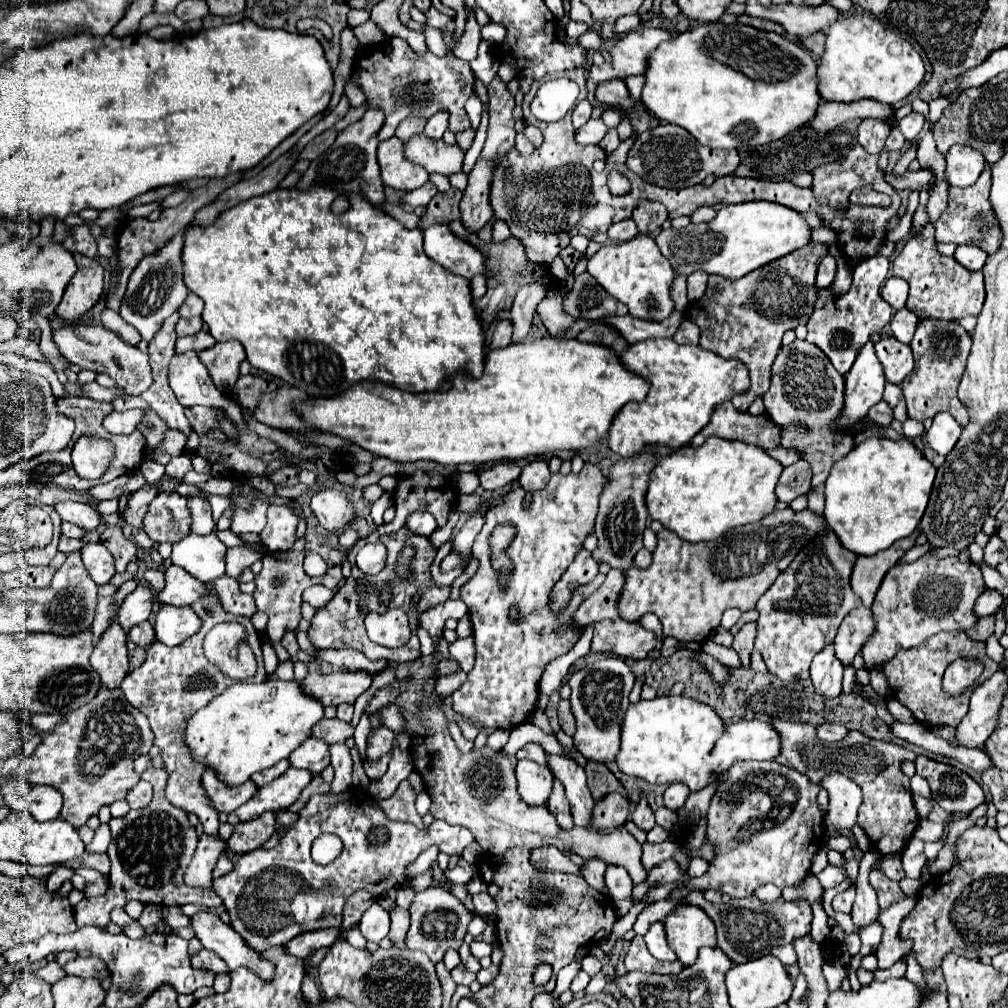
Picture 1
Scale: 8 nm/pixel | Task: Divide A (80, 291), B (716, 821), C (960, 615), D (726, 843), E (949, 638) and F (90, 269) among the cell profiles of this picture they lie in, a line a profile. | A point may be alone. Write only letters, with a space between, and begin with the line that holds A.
A F
B D
C
E

